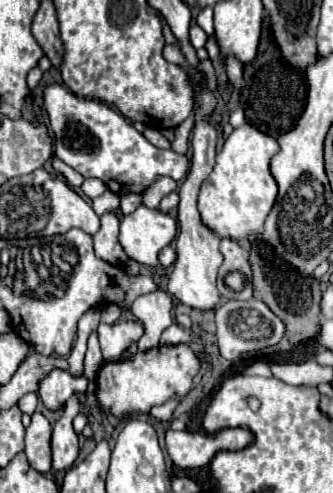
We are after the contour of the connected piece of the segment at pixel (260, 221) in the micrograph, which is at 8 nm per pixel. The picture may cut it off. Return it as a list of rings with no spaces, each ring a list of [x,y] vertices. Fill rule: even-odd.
[[[242,125],[230,133],[222,149],[216,155],[216,165],[212,175],[202,183],[198,197],[198,211],[202,223],[210,227],[218,237],[228,237],[242,241],[262,229],[276,195],[278,185],[270,175],[268,161],[278,153],[278,143],[274,137],[260,133],[252,125]]]

